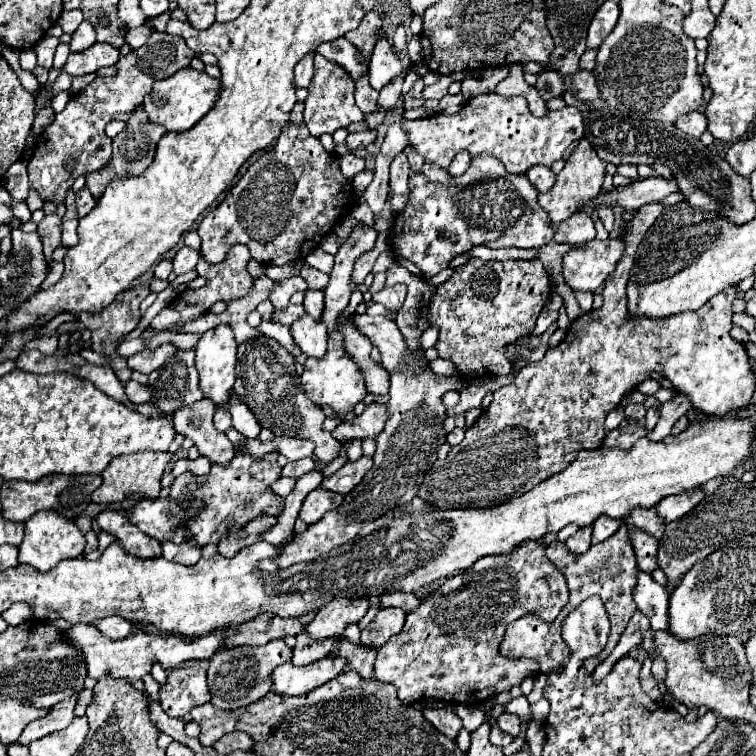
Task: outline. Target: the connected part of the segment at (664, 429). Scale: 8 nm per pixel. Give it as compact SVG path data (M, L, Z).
M676 394L670 402L662 404L660 420L658 420L658 424L654 426L654 430L648 432L648 440L658 442L658 440L664 440L666 436L670 436L670 430L672 430L672 426L676 424L676 420L678 420L680 416L684 416L690 408L692 408L692 402L690 402L688 396L684 396L684 394Z

